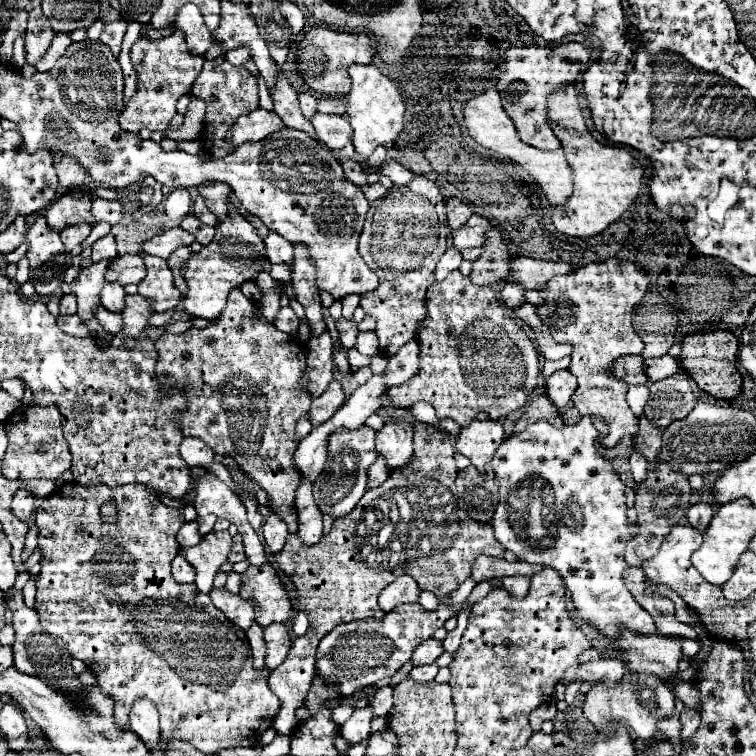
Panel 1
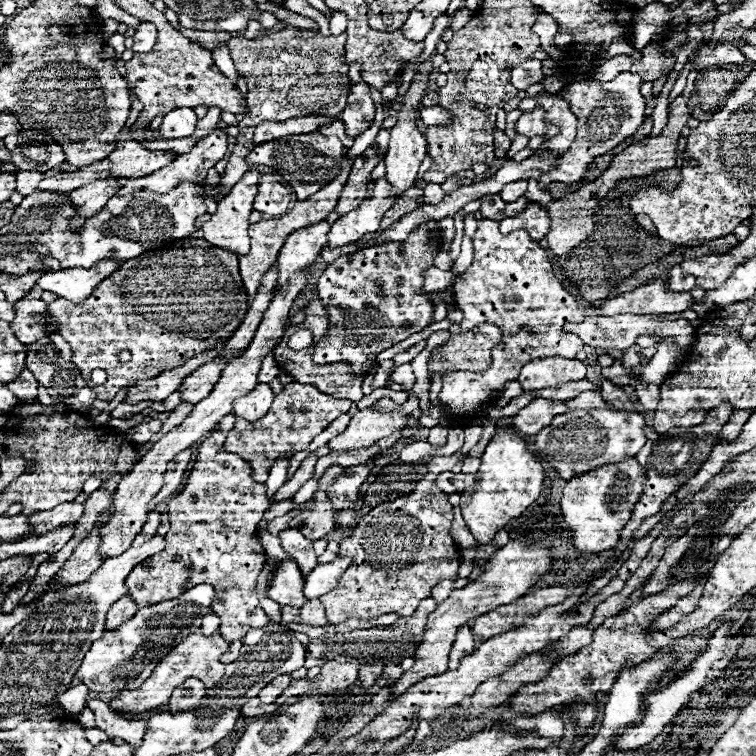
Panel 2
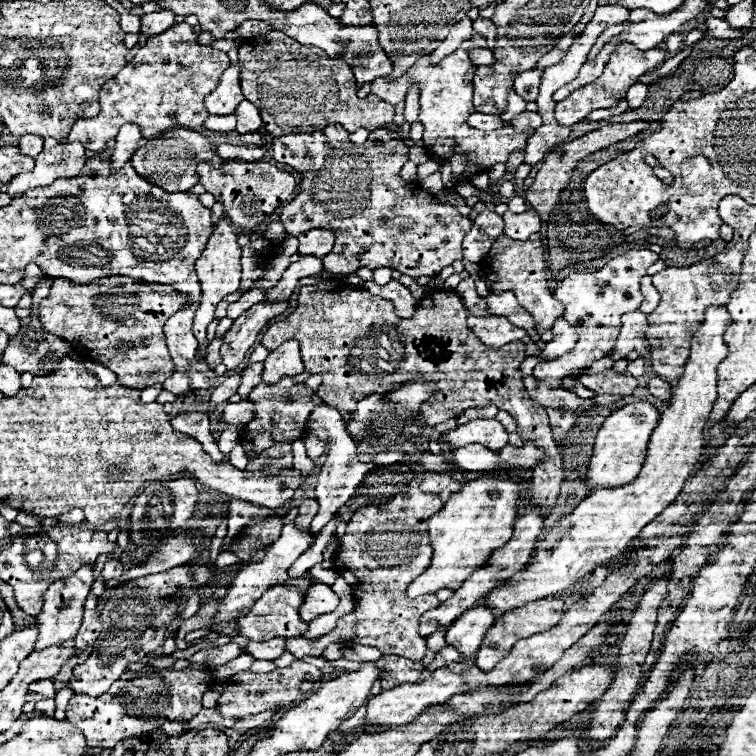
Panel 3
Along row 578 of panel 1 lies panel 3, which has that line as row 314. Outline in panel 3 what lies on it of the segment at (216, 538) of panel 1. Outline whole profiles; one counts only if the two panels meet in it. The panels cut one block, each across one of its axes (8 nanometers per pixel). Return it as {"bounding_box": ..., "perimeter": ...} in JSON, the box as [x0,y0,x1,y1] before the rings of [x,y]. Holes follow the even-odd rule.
{"bounding_box":[192,218,242,348],"perimeter":[[[222,218],[214,226],[212,236],[208,238],[208,242],[206,242],[206,246],[202,250],[202,256],[196,262],[196,274],[198,274],[200,284],[202,284],[202,300],[200,300],[200,306],[196,310],[192,330],[194,330],[194,336],[200,342],[200,348],[206,348],[208,346],[208,342],[206,342],[206,328],[214,320],[216,304],[224,296],[228,296],[228,294],[232,294],[232,292],[236,292],[240,288],[240,272],[242,272],[240,258],[242,258],[242,248],[238,246],[236,238],[238,238],[238,234],[234,232],[234,226],[226,218]]]}

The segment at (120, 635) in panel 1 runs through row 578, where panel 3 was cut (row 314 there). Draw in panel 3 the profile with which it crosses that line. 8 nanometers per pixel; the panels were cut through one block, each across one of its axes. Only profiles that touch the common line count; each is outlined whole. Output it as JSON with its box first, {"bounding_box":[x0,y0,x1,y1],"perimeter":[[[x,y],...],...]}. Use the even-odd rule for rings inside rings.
{"bounding_box":[36,278,180,390],"perimeter":[[[54,278],[50,294],[40,302],[36,316],[48,332],[68,340],[82,360],[102,364],[118,374],[120,384],[142,390],[150,386],[152,374],[162,374],[164,378],[174,374],[163,328],[166,320],[180,308],[178,292],[172,286],[134,280],[122,282],[118,294],[114,294],[114,286],[110,286],[110,290],[102,286],[102,278],[98,286],[94,286],[94,282],[76,284],[66,278]],[[124,343],[131,343],[133,347],[128,351],[118,350]]]}

